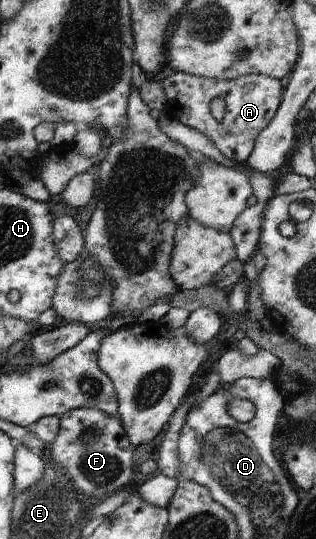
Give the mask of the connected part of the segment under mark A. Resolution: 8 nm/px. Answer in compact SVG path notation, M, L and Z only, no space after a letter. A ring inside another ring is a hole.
M166 71L158 80L158 84L164 89L167 96L165 111L170 116L176 117L182 124L204 133L208 140L215 144L215 147L228 160L244 166L250 154L252 154L256 137L266 128L277 113L281 103L281 85L278 79L266 75L244 75L237 79L207 79L200 75L191 75L184 71ZM220 100L224 104L222 112L225 117L222 120L214 119L212 114L212 102Z

